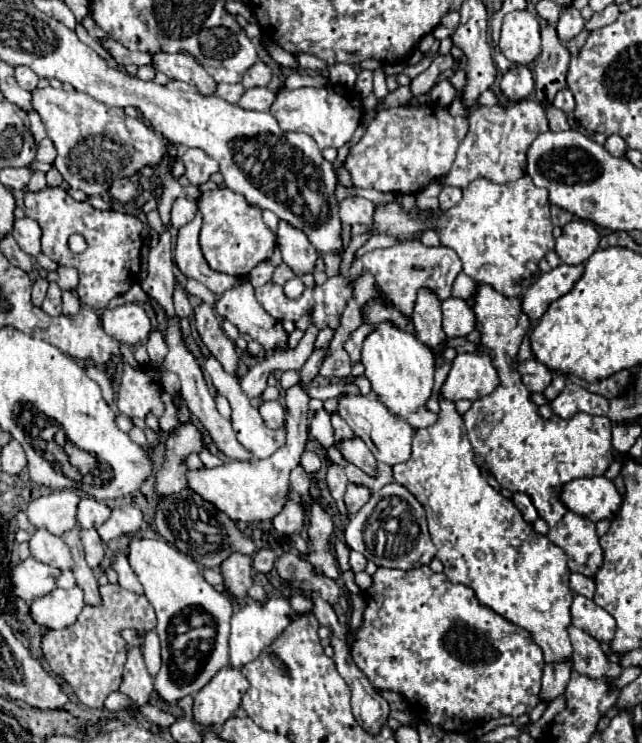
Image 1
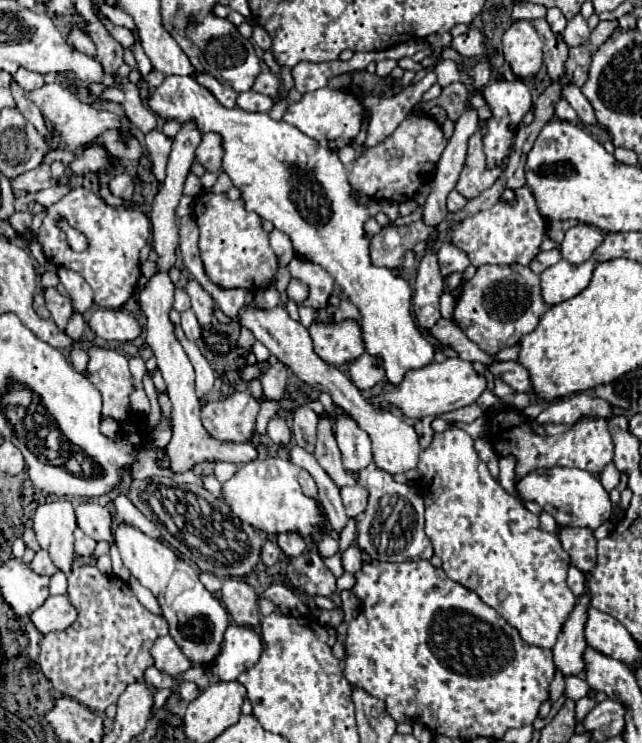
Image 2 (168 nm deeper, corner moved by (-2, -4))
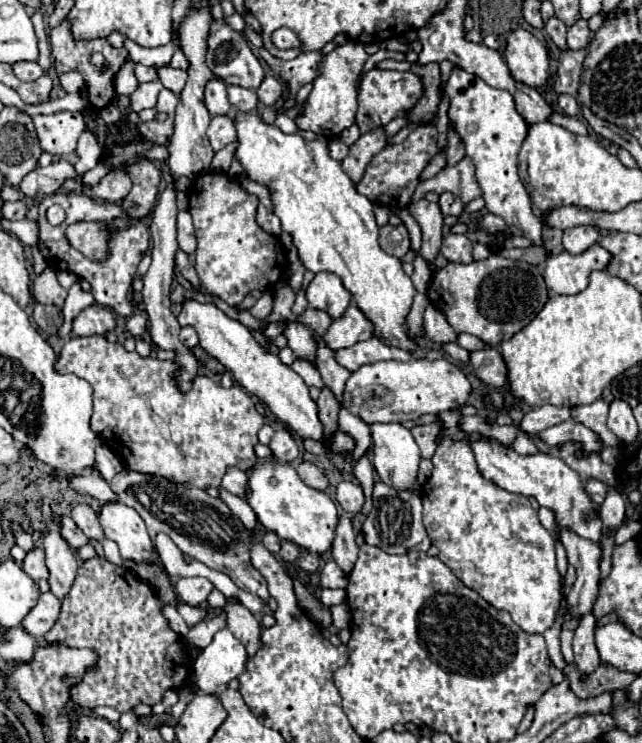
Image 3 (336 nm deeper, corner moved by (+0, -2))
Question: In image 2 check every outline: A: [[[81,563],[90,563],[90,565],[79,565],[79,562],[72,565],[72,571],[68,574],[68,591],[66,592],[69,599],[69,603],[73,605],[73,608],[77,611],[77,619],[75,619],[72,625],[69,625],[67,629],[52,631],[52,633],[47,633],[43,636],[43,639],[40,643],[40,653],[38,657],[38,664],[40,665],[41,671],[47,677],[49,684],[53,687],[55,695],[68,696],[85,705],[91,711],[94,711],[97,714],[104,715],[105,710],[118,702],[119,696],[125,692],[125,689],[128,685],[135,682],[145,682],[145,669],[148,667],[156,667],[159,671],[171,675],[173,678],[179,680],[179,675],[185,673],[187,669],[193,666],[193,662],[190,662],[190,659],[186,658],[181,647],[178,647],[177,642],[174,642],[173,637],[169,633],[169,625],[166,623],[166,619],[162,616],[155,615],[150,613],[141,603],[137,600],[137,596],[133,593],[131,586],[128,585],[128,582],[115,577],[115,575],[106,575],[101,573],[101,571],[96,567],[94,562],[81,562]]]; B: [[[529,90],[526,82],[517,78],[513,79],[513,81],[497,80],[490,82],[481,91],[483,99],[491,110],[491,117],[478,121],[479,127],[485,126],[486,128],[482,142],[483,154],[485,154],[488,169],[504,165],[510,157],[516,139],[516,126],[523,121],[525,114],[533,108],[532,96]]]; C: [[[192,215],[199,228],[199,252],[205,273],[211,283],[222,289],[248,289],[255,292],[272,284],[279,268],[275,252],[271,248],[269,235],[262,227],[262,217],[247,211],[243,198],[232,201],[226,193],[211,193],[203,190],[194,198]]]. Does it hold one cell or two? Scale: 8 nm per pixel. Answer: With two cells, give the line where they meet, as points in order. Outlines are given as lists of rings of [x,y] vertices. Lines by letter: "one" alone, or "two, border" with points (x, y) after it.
A: two, border (167, 635), (161, 636), (150, 649), (154, 664)
B: one
C: one

